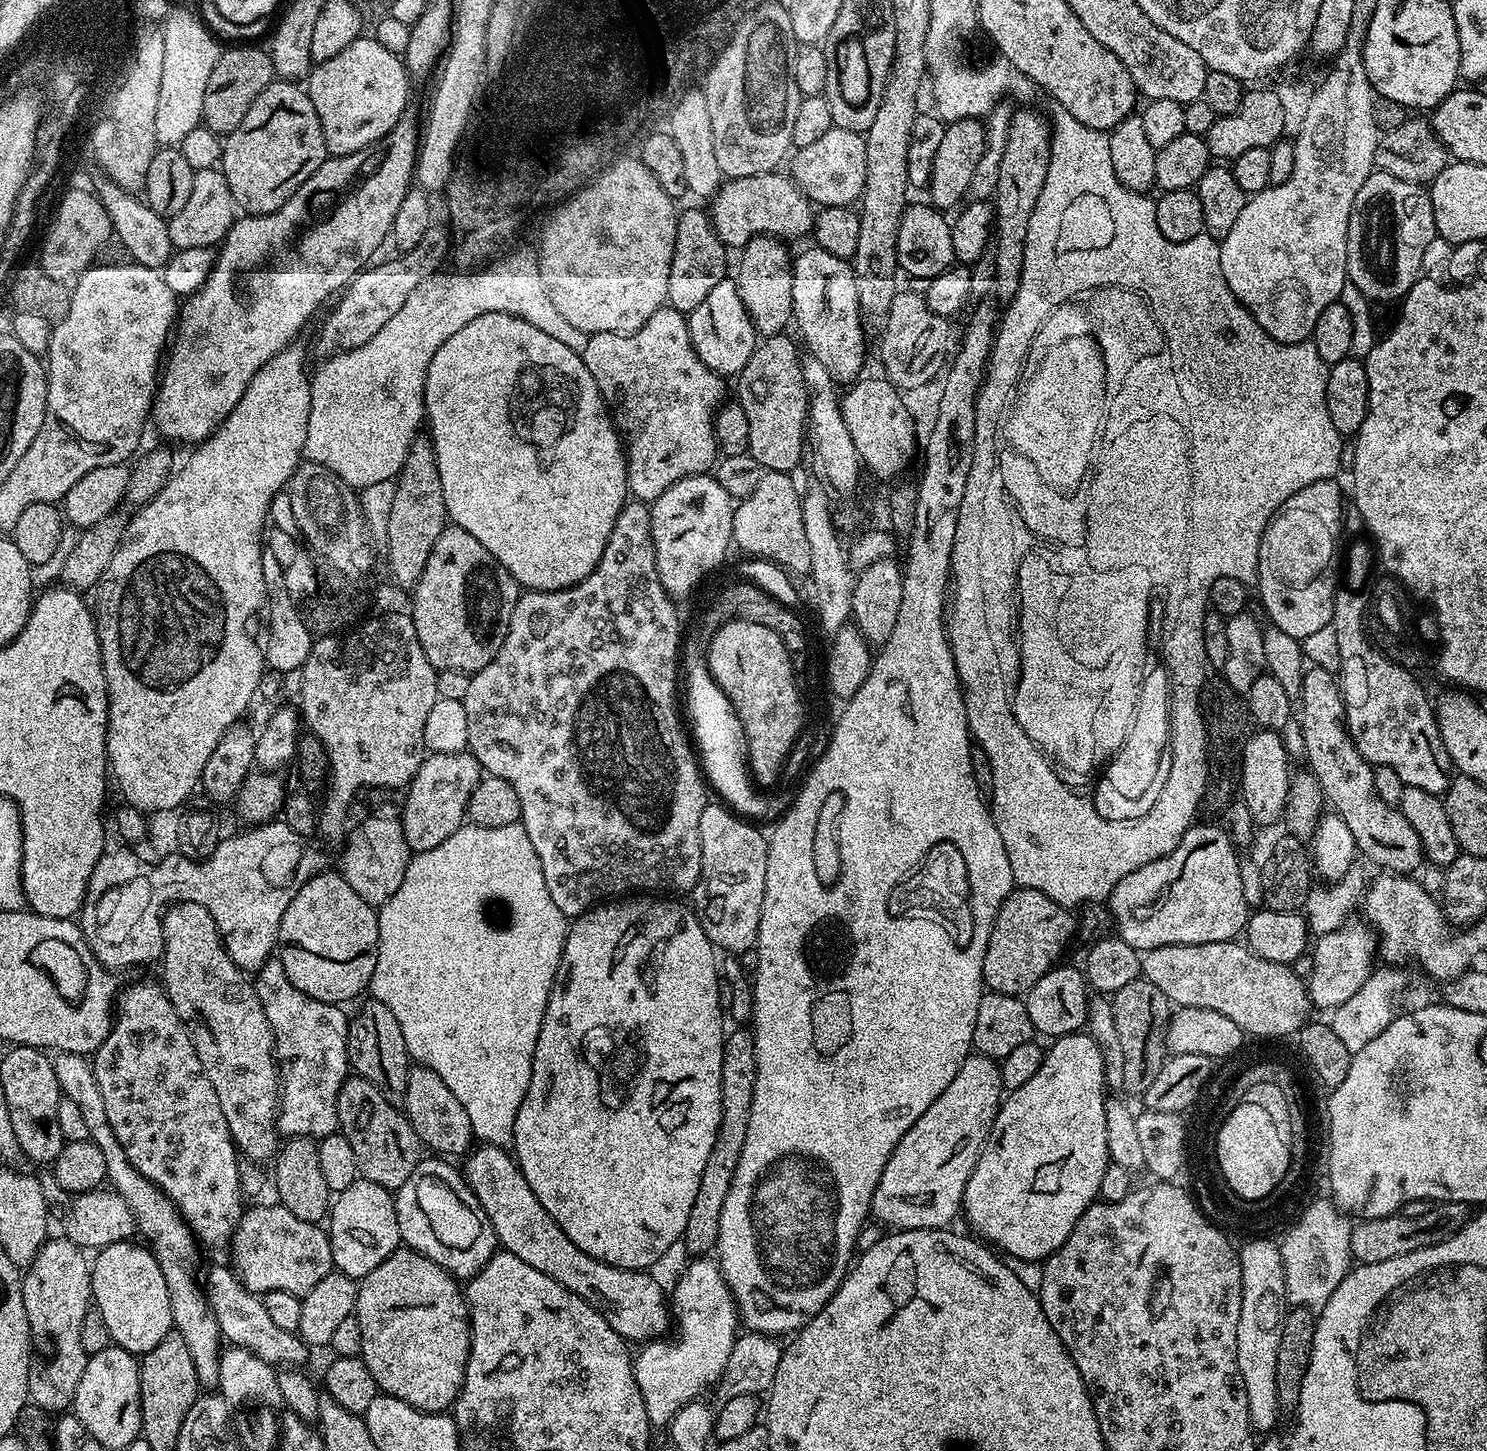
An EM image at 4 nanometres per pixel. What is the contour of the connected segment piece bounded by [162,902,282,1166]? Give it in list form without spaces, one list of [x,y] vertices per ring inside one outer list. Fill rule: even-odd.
[[[198,902],[173,903],[164,913],[162,934],[164,935],[164,955],[162,957],[164,980],[162,979],[162,987],[168,993],[174,1010],[184,1019],[188,1033],[192,1035],[194,1050],[198,1050],[198,1062],[202,1062],[202,1070],[206,1074],[206,1078],[210,1078],[210,1086],[214,1086],[214,1094],[218,1094],[218,1103],[222,1106],[222,1115],[226,1118],[226,1126],[230,1130],[232,1141],[235,1142],[239,1155],[253,1165],[264,1166],[267,1160],[268,1163],[275,1161],[276,1153],[280,1151],[282,1143],[280,1129],[276,1127],[276,1113],[280,1102],[280,1070],[272,1042],[272,1027],[266,1018],[266,1010],[262,1010],[262,1002],[256,993],[255,983],[245,973],[241,972],[240,967],[232,960],[232,953],[224,947],[223,939],[216,928],[214,918],[210,914],[210,910],[206,910],[206,906],[198,906]]]

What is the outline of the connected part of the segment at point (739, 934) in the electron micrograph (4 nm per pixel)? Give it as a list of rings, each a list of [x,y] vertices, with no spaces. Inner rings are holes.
[[[709,802],[702,810],[702,822],[698,822],[700,877],[690,893],[690,907],[706,938],[721,953],[751,953],[756,946],[768,857],[765,833],[756,828],[759,827],[755,823],[741,818],[720,802]]]

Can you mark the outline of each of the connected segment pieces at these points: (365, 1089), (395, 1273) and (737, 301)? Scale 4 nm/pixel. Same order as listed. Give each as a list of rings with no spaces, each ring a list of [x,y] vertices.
[[[355,1074],[349,1075],[342,1090],[338,1090],[336,1109],[340,1123],[338,1131],[350,1142],[358,1158],[360,1176],[389,1190],[400,1188],[422,1159],[420,1139],[403,1111],[391,1104],[370,1081]]]
[[[401,1246],[386,1258],[386,1262],[382,1262],[382,1266],[374,1266],[374,1270],[359,1281],[354,1315],[358,1330],[362,1330],[359,1357],[366,1362],[366,1370],[374,1374],[376,1387],[383,1395],[402,1398],[402,1402],[410,1402],[410,1406],[423,1412],[447,1413],[455,1405],[466,1374],[472,1337],[468,1301],[456,1277],[430,1262],[430,1258]]]
[[[725,278],[706,294],[703,302],[687,313],[688,329],[694,350],[702,362],[710,370],[714,370],[721,378],[739,377],[740,372],[750,362],[750,354],[754,354],[758,343],[758,333],[752,324],[750,314],[746,314],[746,306],[742,306],[742,298],[736,289],[736,281]]]

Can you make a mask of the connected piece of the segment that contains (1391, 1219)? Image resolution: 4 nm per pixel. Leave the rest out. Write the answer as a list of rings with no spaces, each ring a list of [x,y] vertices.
[[[1450,1200],[1433,1203],[1422,1217],[1406,1217],[1403,1214],[1383,1216],[1373,1220],[1361,1220],[1352,1229],[1352,1259],[1356,1264],[1387,1262],[1389,1258],[1410,1254],[1426,1246],[1434,1246],[1449,1240],[1470,1219],[1469,1205]]]

